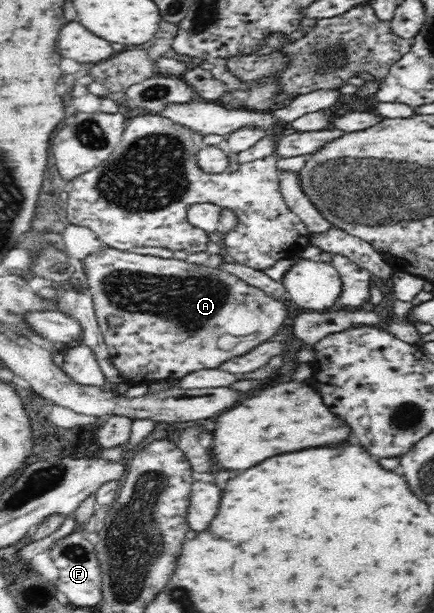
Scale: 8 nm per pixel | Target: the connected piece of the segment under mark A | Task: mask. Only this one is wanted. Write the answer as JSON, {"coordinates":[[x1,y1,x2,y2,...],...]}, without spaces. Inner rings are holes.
{"coordinates":[[105,246,102,251,98,253,90,253,86,255,84,259,81,260,85,276,83,278,84,290,90,294,94,304,94,315,96,316,96,321,98,322,98,327,102,332,102,337,104,338,104,343,108,348,108,353,110,353,110,358,114,367,118,368,120,376,124,378,124,383,131,385,150,385,153,382,160,382,162,380,172,382,175,379,182,379,188,373,193,371,198,371,201,369,216,369,222,366,222,363,230,361,237,356,245,355,254,347,258,347,261,343,267,342,270,339,275,339,282,331,284,319,288,317,288,311,286,310,285,302,276,299,266,292,260,290,257,286,252,286,230,272,227,272,222,267,219,269,212,269,205,264,192,264,186,262,186,260,178,259,168,259,163,257,156,257,155,255,142,255,134,251,120,251,114,248],[109,315,116,315,122,319,121,323,117,326,112,326,108,323,106,319],[248,327,258,327,258,331,254,329,254,333,240,333,240,335,234,335,232,331,228,329,248,329]]}

